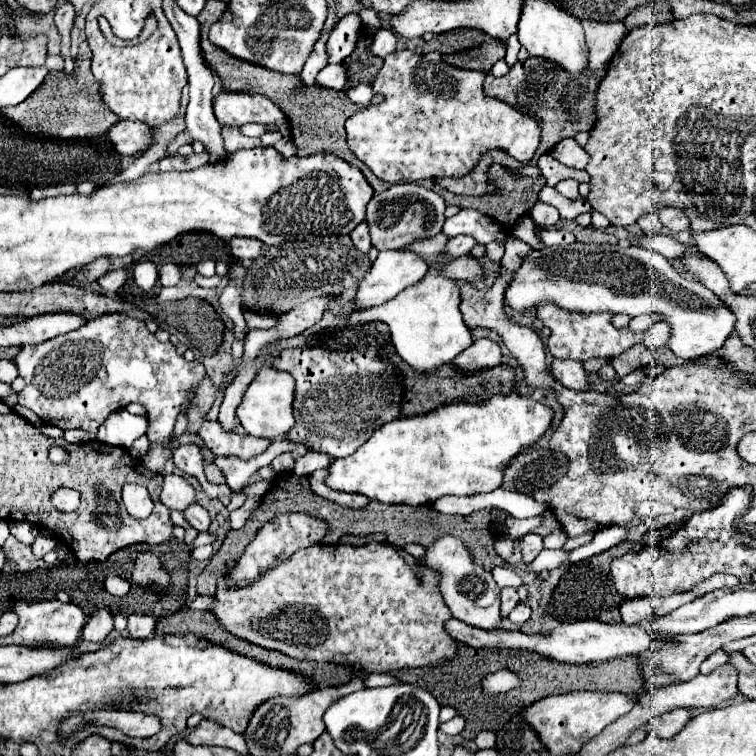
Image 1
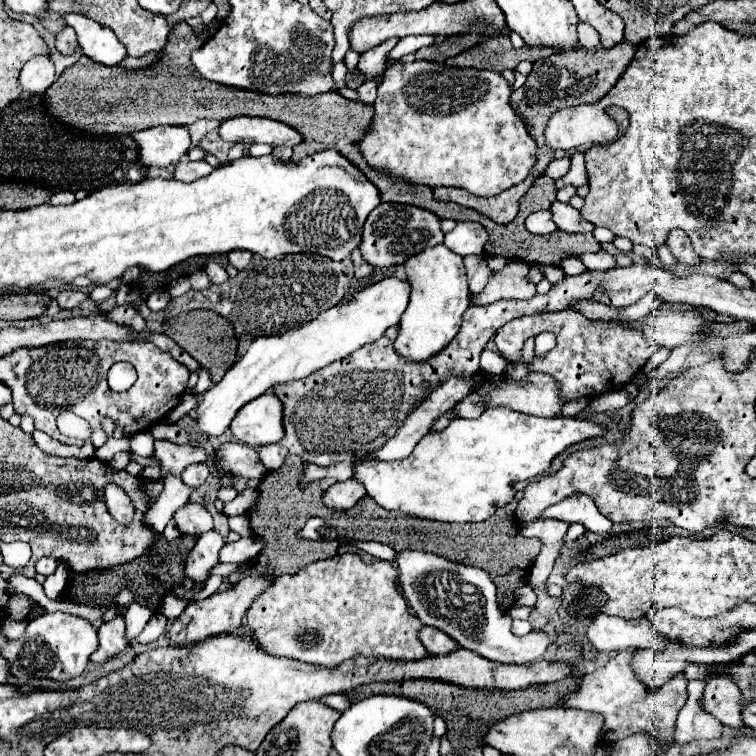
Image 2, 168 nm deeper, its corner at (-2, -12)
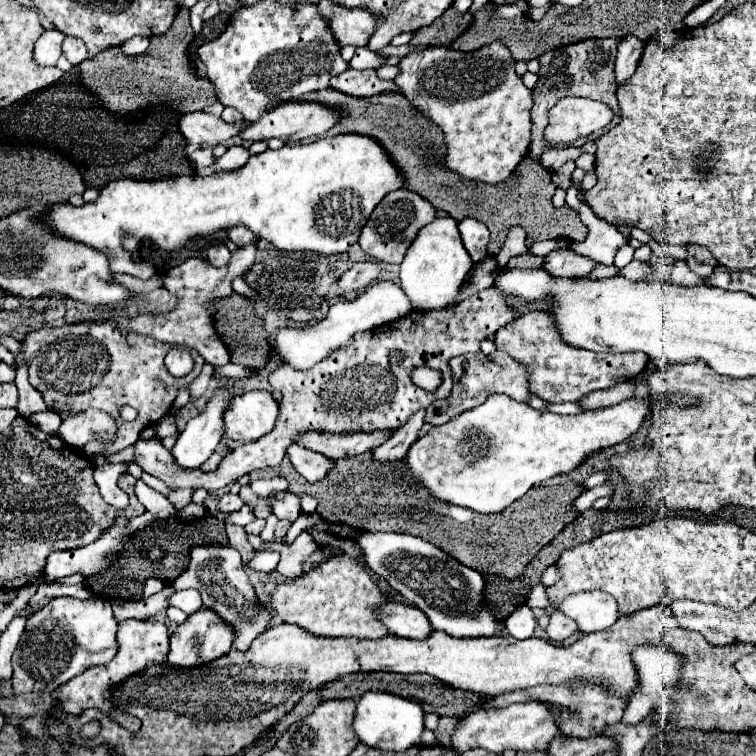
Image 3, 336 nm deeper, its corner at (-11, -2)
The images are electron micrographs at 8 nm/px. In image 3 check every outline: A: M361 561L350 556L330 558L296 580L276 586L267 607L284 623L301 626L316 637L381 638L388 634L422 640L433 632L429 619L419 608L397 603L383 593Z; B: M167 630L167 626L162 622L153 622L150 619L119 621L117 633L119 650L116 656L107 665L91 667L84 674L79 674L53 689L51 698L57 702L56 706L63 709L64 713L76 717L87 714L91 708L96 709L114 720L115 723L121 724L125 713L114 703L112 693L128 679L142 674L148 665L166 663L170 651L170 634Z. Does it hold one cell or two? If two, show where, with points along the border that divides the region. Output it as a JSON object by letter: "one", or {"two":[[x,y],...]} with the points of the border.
{"A":{"two":[[390,600],[376,604],[373,607],[373,613],[386,627],[388,633]]},"B":"one"}

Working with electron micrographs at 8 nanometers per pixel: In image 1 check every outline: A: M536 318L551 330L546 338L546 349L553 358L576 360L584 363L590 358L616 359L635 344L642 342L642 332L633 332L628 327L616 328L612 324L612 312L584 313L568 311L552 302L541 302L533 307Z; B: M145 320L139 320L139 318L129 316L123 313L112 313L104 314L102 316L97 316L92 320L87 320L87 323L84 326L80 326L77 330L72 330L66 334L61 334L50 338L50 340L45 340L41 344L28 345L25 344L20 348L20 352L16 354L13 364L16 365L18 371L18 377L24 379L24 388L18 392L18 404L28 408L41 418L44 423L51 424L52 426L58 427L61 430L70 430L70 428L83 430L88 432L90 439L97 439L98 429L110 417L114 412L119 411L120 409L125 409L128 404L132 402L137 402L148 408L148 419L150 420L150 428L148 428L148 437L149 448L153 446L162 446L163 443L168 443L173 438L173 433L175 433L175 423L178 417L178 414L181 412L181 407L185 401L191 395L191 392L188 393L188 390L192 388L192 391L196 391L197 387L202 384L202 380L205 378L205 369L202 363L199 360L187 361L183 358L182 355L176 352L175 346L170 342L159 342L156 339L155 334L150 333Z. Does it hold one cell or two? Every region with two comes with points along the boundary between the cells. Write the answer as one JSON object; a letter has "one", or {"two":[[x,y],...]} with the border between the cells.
{"A":"one","B":"one"}

